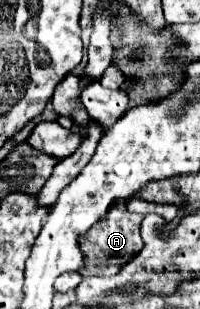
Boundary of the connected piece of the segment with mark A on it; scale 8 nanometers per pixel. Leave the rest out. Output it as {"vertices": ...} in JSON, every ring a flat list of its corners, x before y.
{"vertices":[[119,199,117,207,111,207,109,213,107,213,107,219,105,221,99,221,95,223,85,235,81,235,81,249,85,251,85,267,79,271,81,275,91,267,99,267,101,269,107,269,111,275,117,273,129,259,133,259,141,247,143,247,143,241,141,241,141,235,139,235,139,225,143,221,143,215,137,215,137,213,131,213,127,211,125,207,125,201]]}

